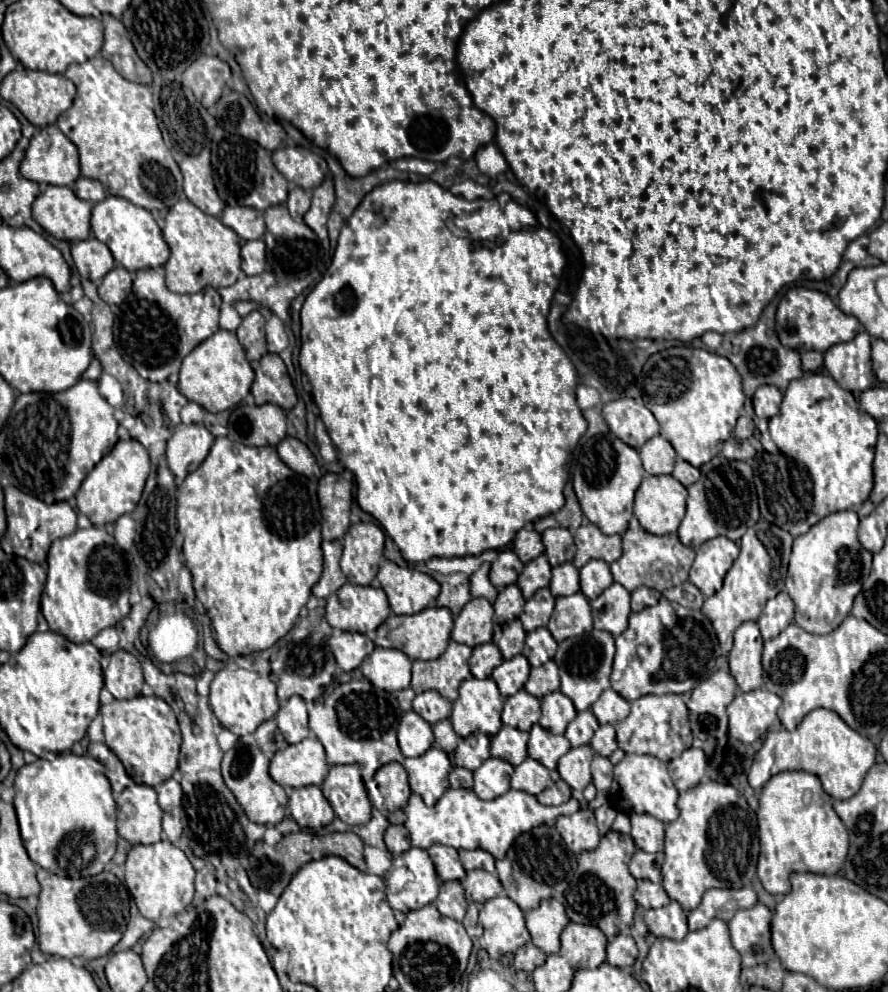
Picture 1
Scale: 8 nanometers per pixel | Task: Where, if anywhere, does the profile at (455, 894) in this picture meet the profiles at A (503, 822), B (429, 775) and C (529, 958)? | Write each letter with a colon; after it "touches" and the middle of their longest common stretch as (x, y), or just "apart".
A: apart
B: apart
C: apart

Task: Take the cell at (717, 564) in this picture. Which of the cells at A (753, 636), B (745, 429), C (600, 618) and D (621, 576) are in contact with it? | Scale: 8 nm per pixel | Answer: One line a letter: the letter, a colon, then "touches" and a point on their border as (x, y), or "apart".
A: apart
B: apart
C: apart
D: touches (691, 564)

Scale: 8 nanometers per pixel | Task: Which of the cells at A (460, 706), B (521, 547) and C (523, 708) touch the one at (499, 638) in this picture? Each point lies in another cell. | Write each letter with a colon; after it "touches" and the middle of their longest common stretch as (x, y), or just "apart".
A: apart
B: apart
C: apart

